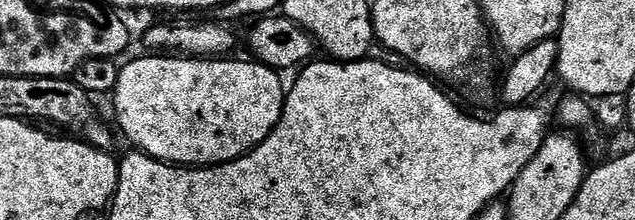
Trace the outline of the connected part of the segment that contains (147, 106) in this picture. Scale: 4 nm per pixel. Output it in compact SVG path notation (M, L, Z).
M146 56L150 58L134 58L127 66L120 69L120 80L112 92L114 98L114 114L118 117L116 126L119 131L131 142L131 147L137 148L141 153L155 158L161 162L168 162L175 166L187 168L205 168L208 166L221 166L224 162L231 162L240 156L244 156L249 150L255 150L260 143L267 138L276 128L276 124L282 115L282 104L286 100L286 90L283 75L271 66L264 66L257 60L250 62L226 62L230 60L211 60L208 58L191 58L189 56Z

